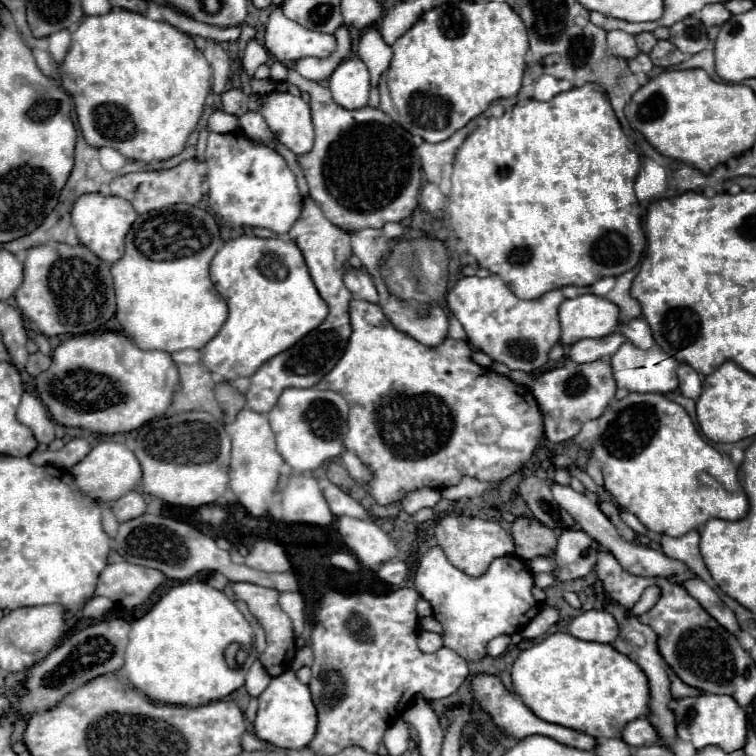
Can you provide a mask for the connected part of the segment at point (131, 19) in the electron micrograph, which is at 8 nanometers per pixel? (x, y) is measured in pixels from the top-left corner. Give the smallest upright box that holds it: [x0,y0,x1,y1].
[60,9,210,163]

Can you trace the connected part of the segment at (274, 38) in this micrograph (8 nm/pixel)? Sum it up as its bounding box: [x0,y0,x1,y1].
[264,7,336,63]

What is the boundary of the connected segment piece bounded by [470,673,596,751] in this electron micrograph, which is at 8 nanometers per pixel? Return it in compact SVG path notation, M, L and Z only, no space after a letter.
M476 673L472 677L472 697L474 701L478 703L478 707L490 715L492 723L510 739L524 739L524 737L530 737L530 735L544 735L544 737L550 737L562 745L568 745L568 747L576 747L576 749L594 749L594 743L596 739L590 737L590 735L584 735L584 733L578 733L574 729L568 729L568 727L562 727L562 725L554 725L554 723L546 723L542 719L538 719L524 703L520 697L516 697L514 693L510 693L504 683L500 681L500 677L496 675L488 675L488 673Z

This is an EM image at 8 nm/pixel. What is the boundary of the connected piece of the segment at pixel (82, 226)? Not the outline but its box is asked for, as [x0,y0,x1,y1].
[72,193,138,263]

